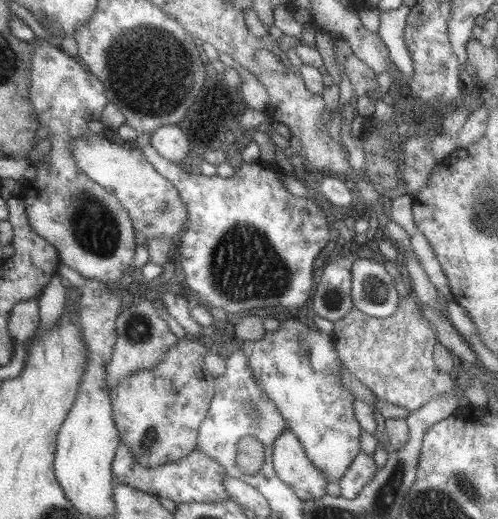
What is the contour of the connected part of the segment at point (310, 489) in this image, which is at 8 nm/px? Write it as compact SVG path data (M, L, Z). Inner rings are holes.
M287 428L279 434L274 444L274 467L303 501L323 498L327 495L329 479L311 461L297 433Z

